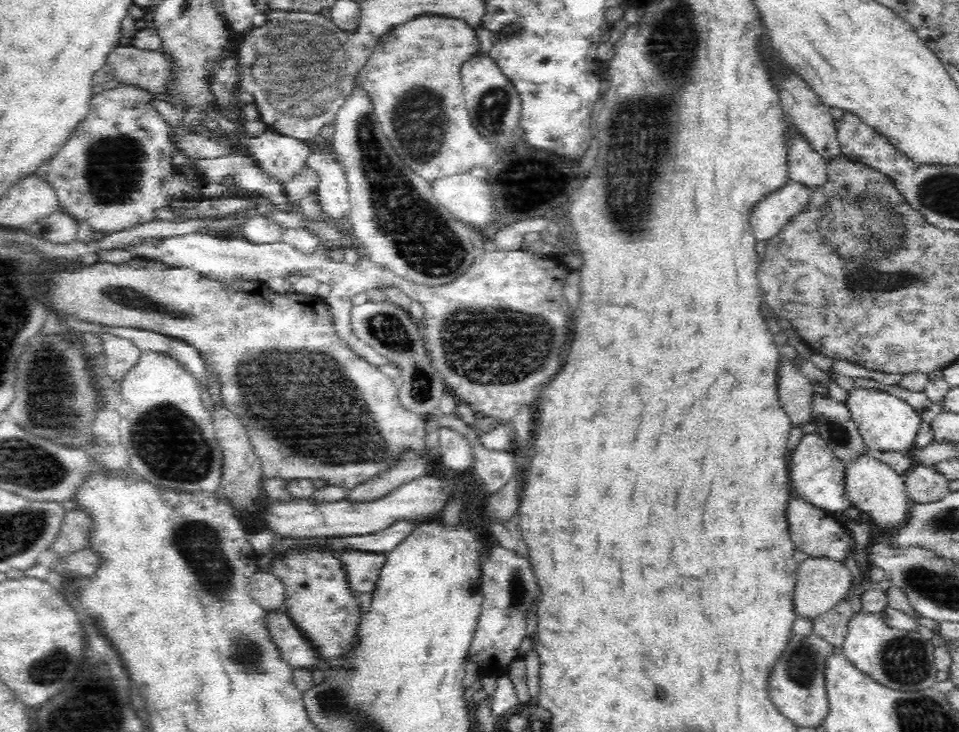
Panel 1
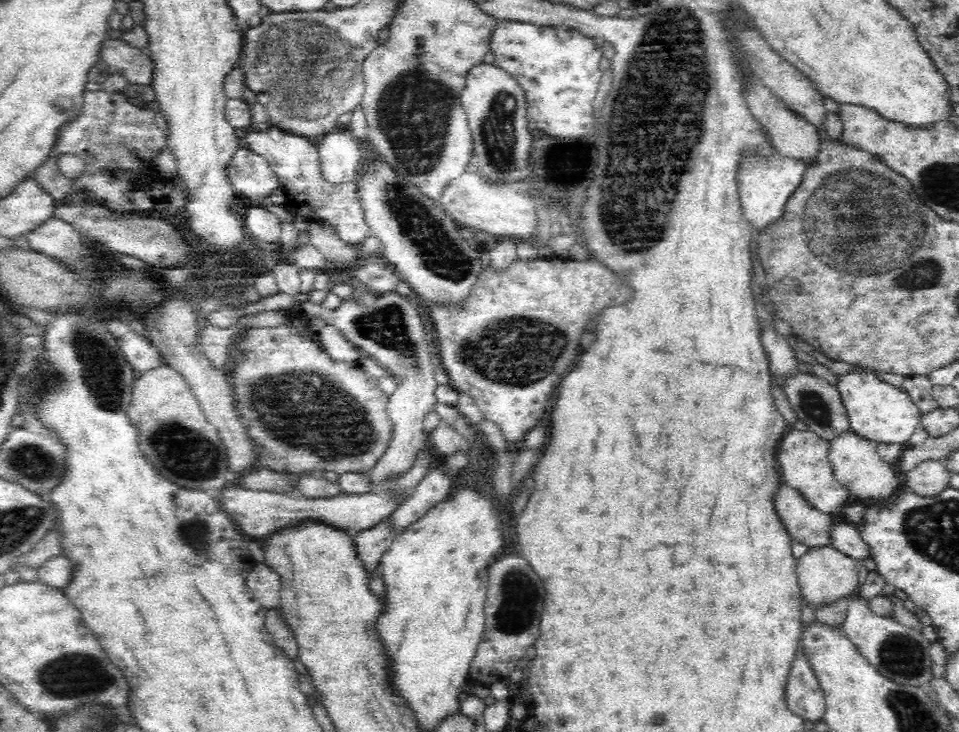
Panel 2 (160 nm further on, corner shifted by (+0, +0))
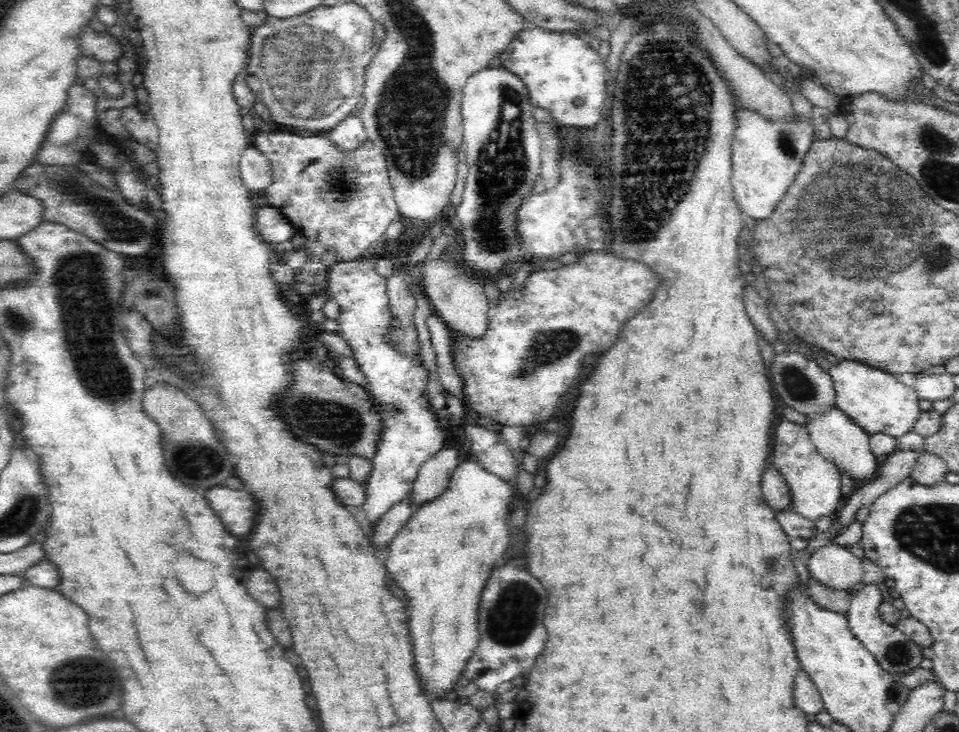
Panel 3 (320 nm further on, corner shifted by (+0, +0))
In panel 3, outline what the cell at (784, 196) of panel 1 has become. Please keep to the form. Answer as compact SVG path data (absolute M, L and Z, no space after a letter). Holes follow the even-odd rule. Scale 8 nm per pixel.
M738 108L735 117L736 130L732 134L731 146L731 186L735 202L746 216L754 220L766 219L794 182L804 157L816 139L813 120L795 111L788 120L772 120L747 108Z

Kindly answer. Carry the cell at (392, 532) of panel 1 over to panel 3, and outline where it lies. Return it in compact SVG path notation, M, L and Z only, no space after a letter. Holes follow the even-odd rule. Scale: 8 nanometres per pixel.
M446 445L446 448L428 459L420 468L410 494L414 505L418 508L441 496L459 465L460 452L456 446L451 445Z

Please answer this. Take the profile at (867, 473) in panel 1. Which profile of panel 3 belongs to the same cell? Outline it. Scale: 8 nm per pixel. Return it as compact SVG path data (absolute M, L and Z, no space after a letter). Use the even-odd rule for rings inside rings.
M836 405L822 412L805 414L804 425L808 429L810 441L824 458L836 464L838 469L844 470L852 479L871 480L878 470L877 456L873 454L869 444L867 432L856 424L845 412Z

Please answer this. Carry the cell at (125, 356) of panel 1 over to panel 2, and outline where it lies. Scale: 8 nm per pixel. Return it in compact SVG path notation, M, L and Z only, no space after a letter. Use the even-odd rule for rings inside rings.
M130 329L119 340L126 360L129 360L134 370L145 373L154 367L164 365L161 352L144 332L137 333Z

